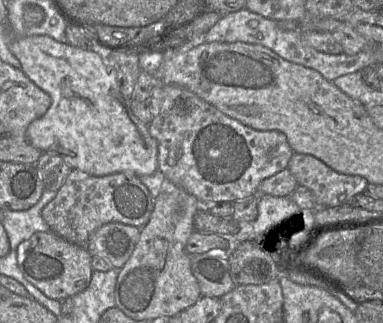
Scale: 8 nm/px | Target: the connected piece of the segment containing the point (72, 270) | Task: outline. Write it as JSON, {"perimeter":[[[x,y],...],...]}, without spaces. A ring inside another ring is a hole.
{"perimeter":[[[53,231],[36,232],[17,247],[17,263],[26,280],[50,299],[65,299],[85,290],[93,272],[91,261],[86,247],[70,243]]]}

